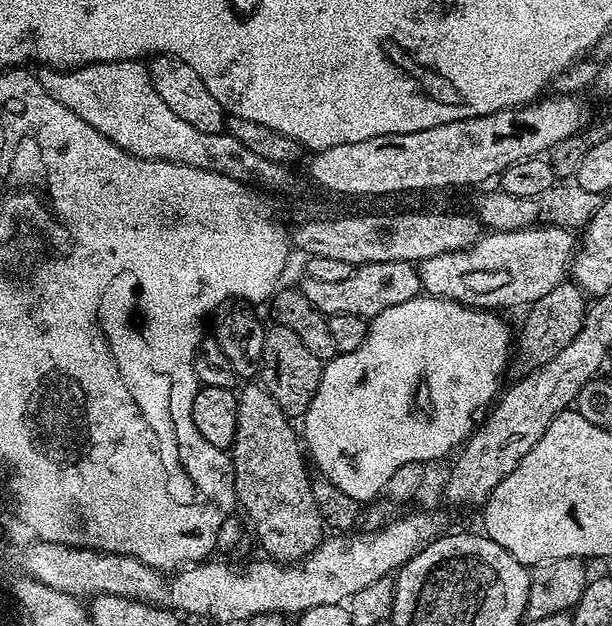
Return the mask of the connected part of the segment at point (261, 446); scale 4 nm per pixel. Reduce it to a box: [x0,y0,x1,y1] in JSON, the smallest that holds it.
[231,383,327,565]

